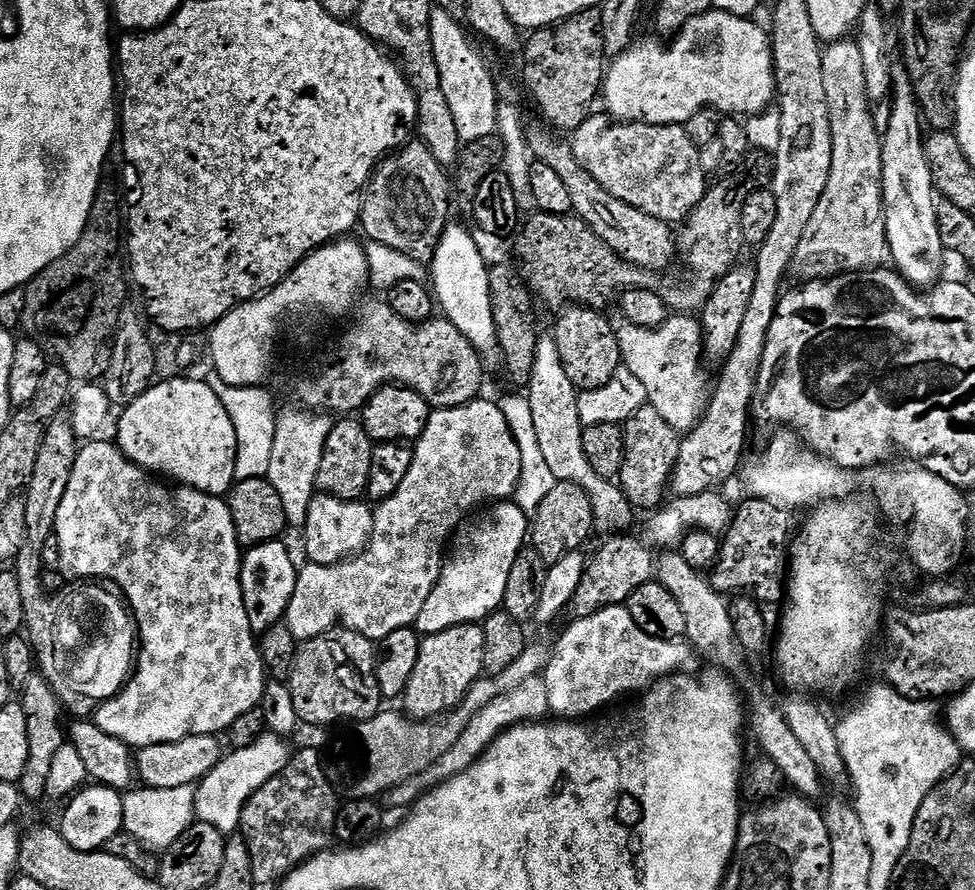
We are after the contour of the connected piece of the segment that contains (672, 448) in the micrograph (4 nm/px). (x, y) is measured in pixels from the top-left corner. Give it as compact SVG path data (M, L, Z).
M649 403L644 404L642 410L638 410L629 420L625 420L622 427L624 461L618 477L620 488L633 509L655 509L661 503L660 495L666 492L672 479L672 467L676 465L681 437Z

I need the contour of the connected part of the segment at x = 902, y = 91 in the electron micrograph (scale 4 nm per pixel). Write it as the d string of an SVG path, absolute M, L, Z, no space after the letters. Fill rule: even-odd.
M896 66L891 69L892 80L890 88L892 91L892 104L890 104L889 122L881 137L882 170L878 183L880 197L882 199L882 209L885 220L885 234L887 242L893 256L893 267L905 281L916 288L928 288L937 283L937 280L946 257L946 249L941 242L941 235L938 234L936 216L936 196L932 175L930 174L928 163L926 162L923 147L922 132L920 136L920 124L922 128L922 113L916 102L912 81L908 76L907 69Z

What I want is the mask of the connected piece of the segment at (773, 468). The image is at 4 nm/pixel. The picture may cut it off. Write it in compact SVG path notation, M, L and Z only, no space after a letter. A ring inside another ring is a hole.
M780 430L769 442L768 449L749 466L744 480L748 483L749 497L775 501L776 504L791 510L808 510L823 501L847 497L852 476L851 471L832 464L811 450L806 450L795 432Z

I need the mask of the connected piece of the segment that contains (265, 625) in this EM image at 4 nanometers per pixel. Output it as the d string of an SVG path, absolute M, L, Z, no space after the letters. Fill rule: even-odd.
M283 539L271 540L265 544L255 544L243 553L240 561L240 581L242 582L242 602L246 602L246 618L250 618L250 626L253 632L262 634L270 630L270 626L281 623L290 606L290 598L294 598L294 586L296 585L296 573L298 564L292 561L288 548Z

